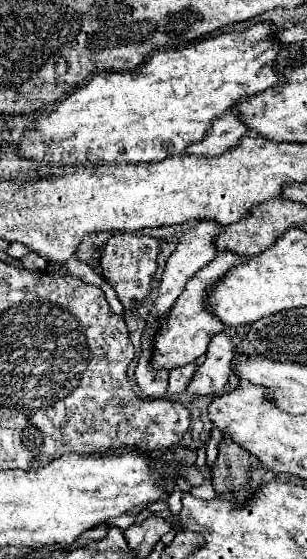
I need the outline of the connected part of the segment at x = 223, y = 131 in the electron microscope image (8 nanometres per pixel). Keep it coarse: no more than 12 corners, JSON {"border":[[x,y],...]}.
{"border":[[232,112],[214,118],[206,138],[188,154],[220,156],[246,136],[248,126]]}

